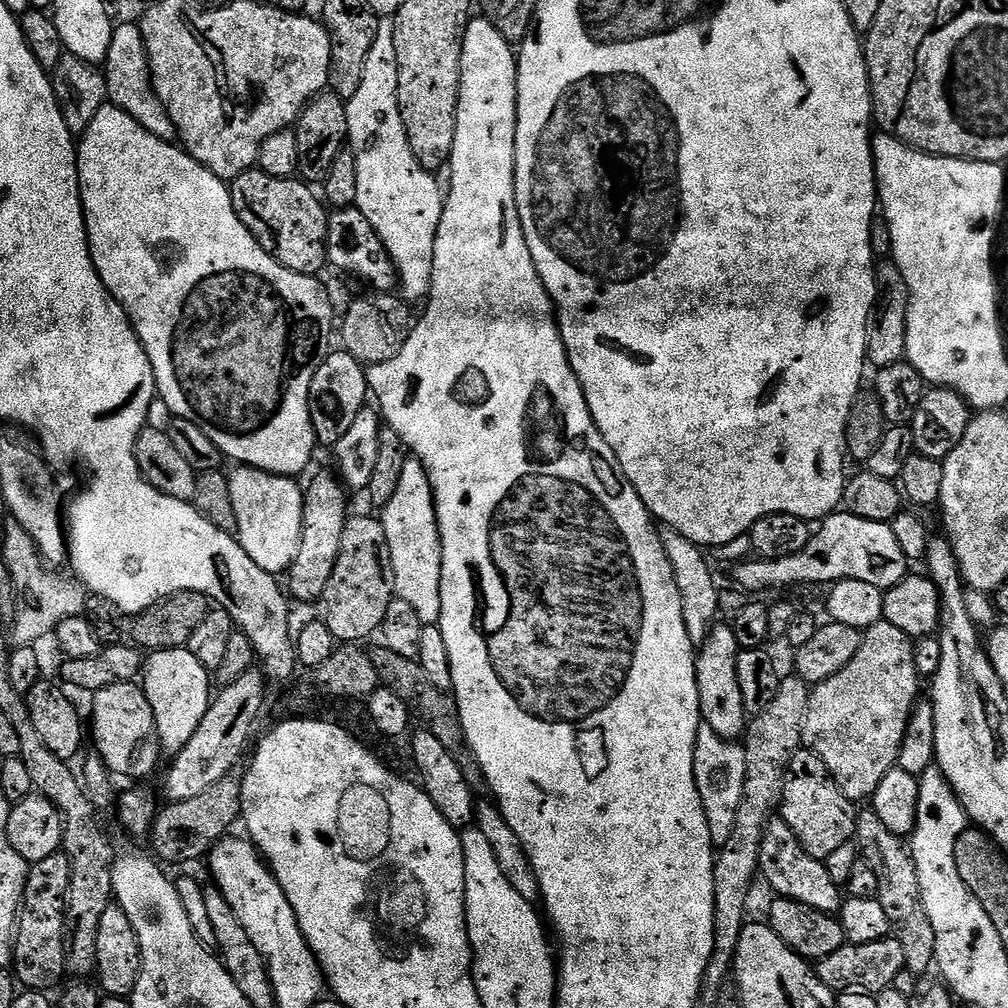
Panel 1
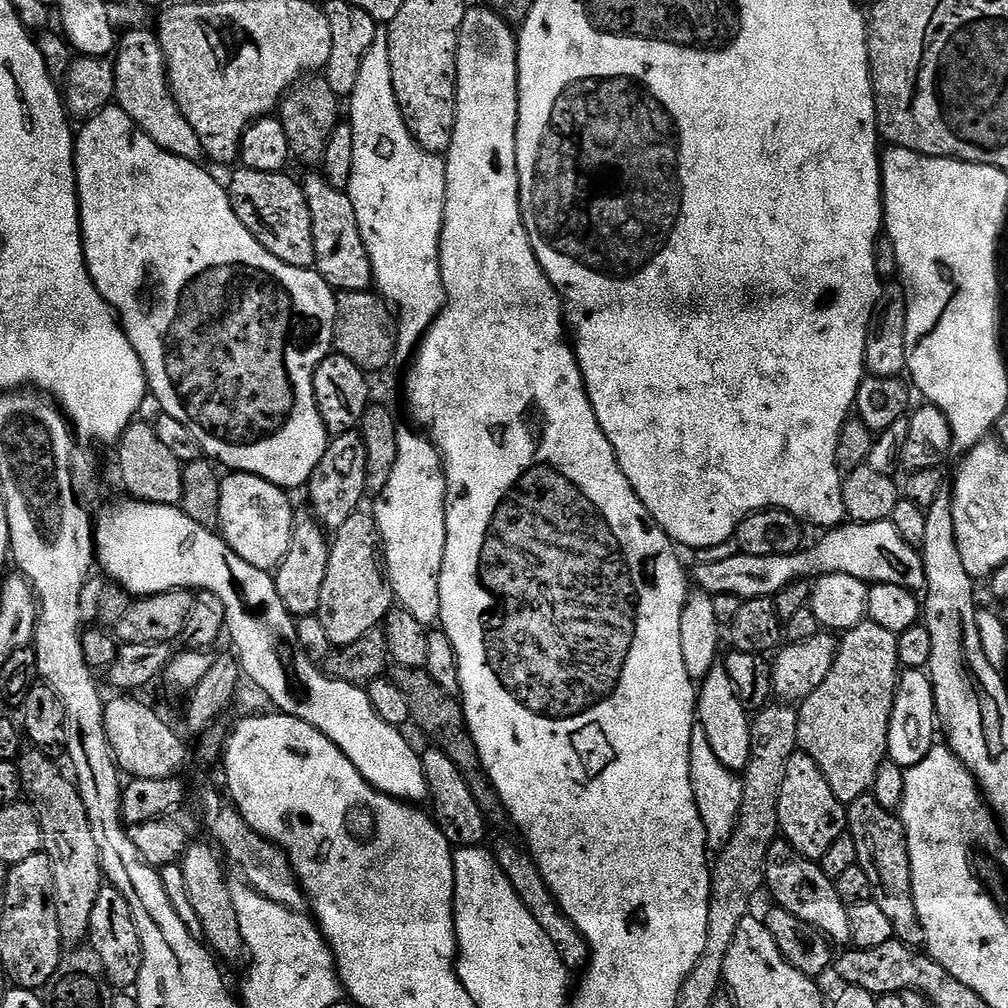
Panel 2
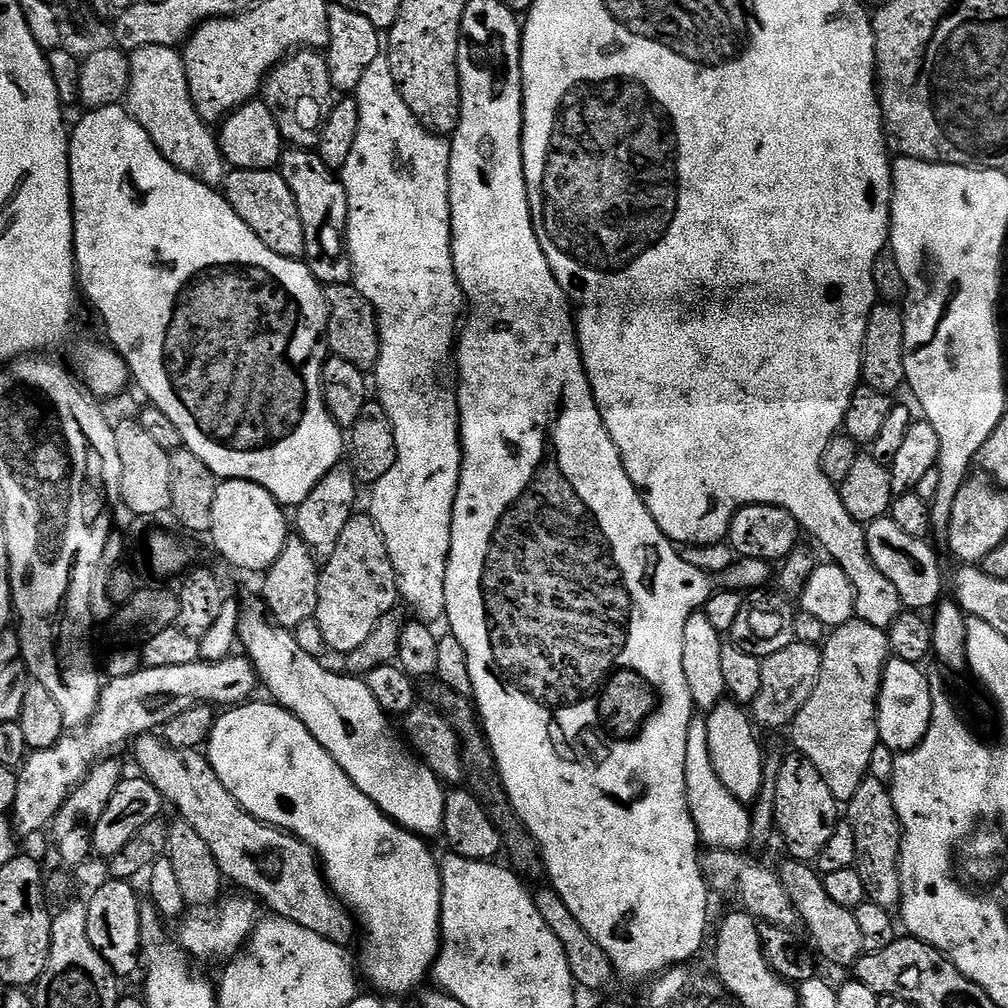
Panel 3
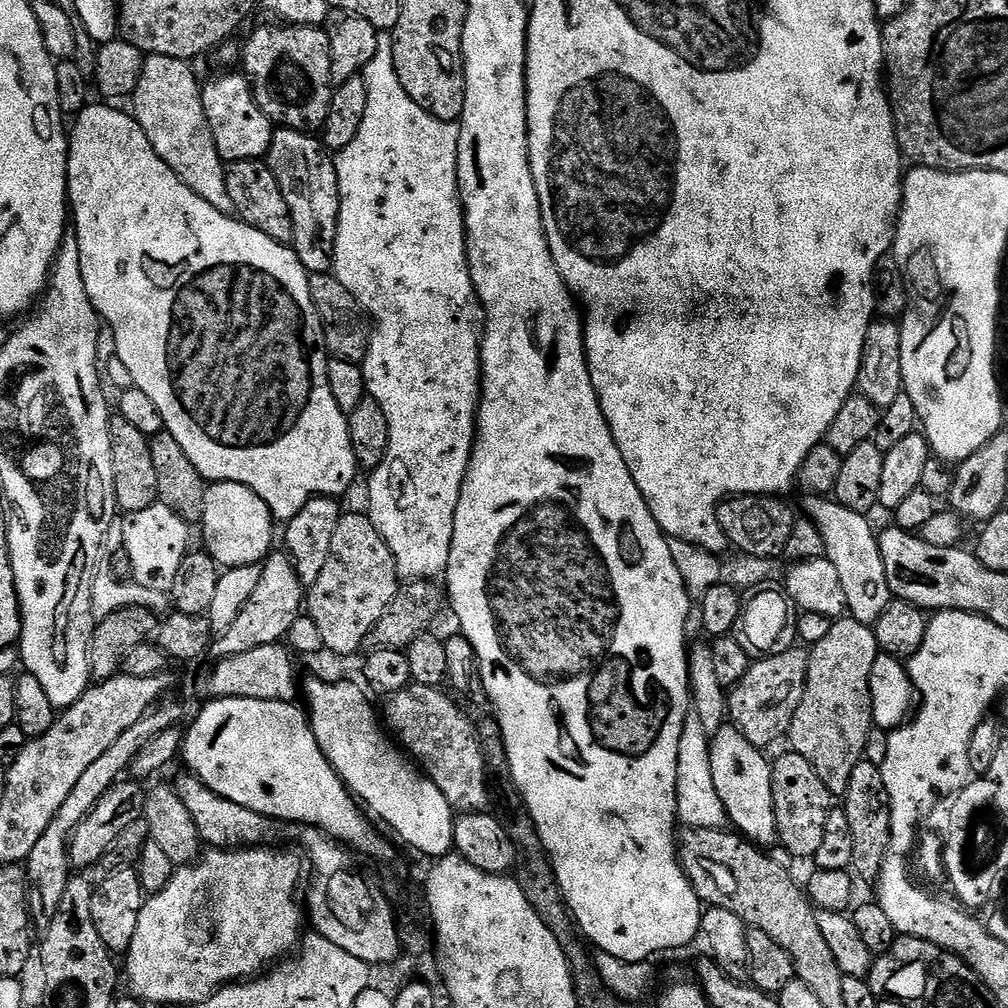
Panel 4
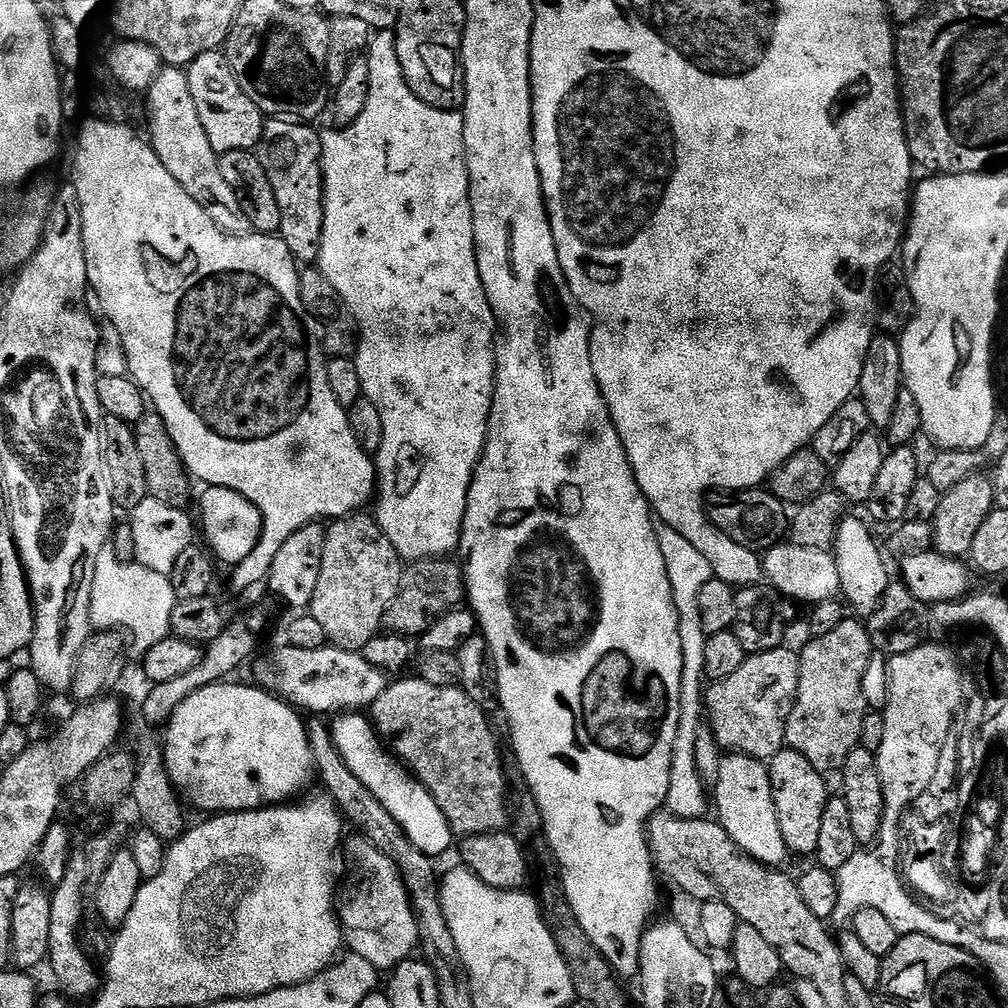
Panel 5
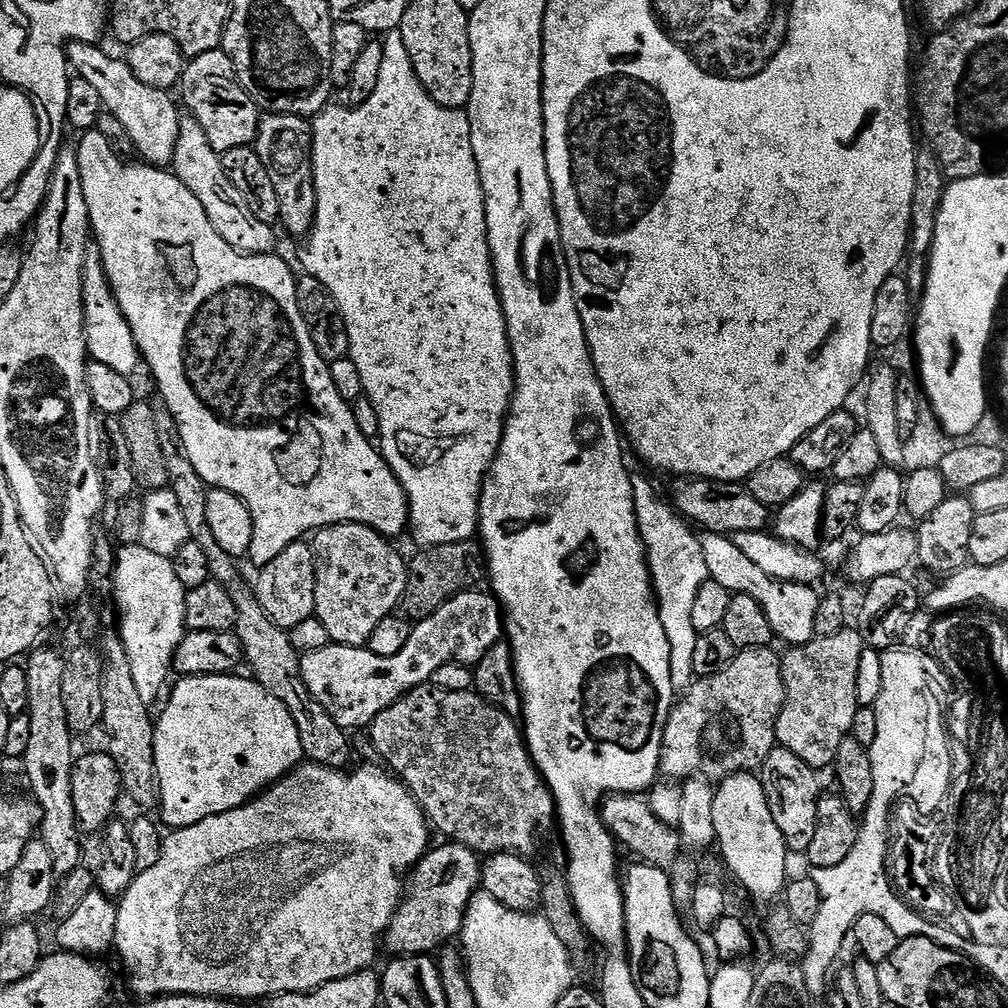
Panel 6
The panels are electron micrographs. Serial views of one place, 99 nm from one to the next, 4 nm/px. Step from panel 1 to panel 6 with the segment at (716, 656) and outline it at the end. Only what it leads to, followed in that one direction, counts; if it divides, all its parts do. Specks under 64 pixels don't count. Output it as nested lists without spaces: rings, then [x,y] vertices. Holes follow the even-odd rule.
[[[739,772],[733,776],[719,781],[715,785],[716,797],[714,798],[714,830],[716,831],[716,844],[724,855],[724,864],[732,871],[732,876],[756,900],[772,900],[781,895],[789,879],[788,859],[790,853],[786,842],[779,838],[764,840],[764,835],[770,832],[772,815],[764,802],[764,791],[759,775],[750,772]]]

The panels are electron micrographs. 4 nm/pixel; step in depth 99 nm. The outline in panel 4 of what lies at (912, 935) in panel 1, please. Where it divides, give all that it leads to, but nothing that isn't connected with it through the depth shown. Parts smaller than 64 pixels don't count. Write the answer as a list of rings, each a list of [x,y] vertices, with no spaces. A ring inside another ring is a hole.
[[[862,759],[854,766],[850,786],[842,797],[842,807],[846,818],[850,818],[850,835],[854,837],[852,868],[855,875],[859,879],[861,876],[864,880],[879,881],[890,843],[890,798],[878,764]]]

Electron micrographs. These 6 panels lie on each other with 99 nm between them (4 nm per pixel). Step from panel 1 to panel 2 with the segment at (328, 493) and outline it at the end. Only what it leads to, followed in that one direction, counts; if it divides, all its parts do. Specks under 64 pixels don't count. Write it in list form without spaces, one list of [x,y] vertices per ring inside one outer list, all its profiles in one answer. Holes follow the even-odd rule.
[[[303,507],[295,509],[290,550],[274,572],[278,594],[293,618],[316,615],[318,598],[322,594],[322,582],[326,578],[326,566],[330,562],[330,554],[328,553],[330,540],[326,535],[326,530],[313,516],[311,507]]]

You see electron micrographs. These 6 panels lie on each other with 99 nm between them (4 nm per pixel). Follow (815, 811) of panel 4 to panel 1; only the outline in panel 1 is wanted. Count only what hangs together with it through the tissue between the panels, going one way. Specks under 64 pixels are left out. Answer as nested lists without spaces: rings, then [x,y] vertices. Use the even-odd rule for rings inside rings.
[[[799,750],[790,758],[781,792],[778,816],[794,830],[794,838],[802,842],[802,850],[810,858],[827,861],[834,850],[853,843],[856,834],[858,808],[838,790],[830,770],[811,750]]]

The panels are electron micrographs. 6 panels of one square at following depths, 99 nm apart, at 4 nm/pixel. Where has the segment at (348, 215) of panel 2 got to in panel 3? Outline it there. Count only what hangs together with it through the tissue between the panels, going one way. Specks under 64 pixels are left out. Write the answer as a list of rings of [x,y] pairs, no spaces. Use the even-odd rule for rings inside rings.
[[[285,147],[280,156],[278,170],[286,178],[286,186],[298,202],[298,214],[302,214],[302,230],[306,234],[306,250],[303,259],[321,284],[346,284],[352,278],[352,263],[348,257],[348,199],[339,175],[322,162],[319,151],[310,148]]]

